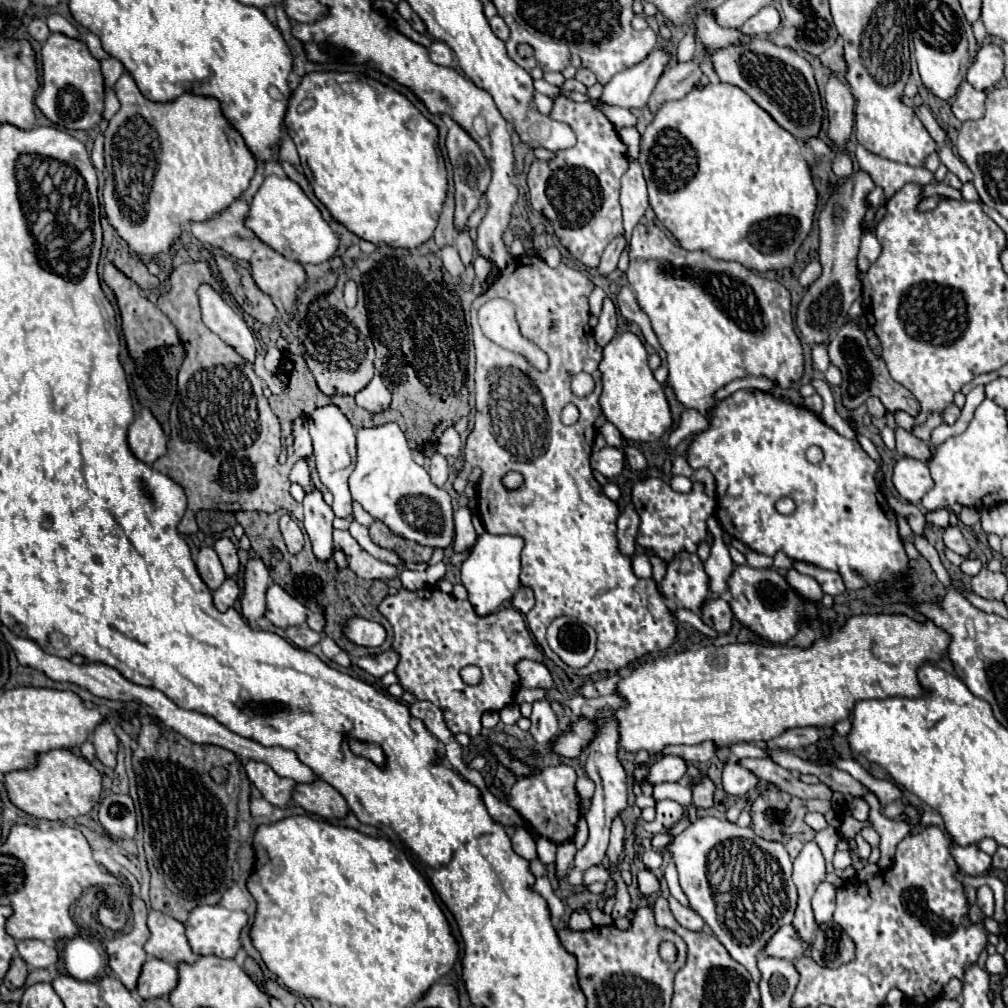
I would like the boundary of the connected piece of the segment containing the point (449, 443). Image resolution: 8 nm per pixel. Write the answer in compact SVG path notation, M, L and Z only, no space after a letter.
M453 426L445 428L443 436L439 438L437 452L443 454L443 456L457 456L457 458L461 458L461 438L459 438L459 434L457 434L457 430Z

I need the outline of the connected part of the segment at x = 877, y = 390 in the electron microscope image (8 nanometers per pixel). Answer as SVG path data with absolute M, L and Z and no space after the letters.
M857 322L853 324L845 324L837 336L829 342L829 356L831 356L831 364L835 364L841 372L843 372L843 384L841 384L841 400L843 406L847 410L855 410L859 408L869 396L879 396L881 402L885 404L885 408L889 412L907 412L909 416L917 416L919 414L919 402L913 398L913 394L897 384L891 376L889 370L883 362L883 358L877 358L869 346L867 346L867 338L865 338L865 330L859 328Z

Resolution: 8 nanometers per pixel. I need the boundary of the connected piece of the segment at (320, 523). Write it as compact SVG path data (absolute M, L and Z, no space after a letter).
M315 490L311 494L305 496L303 500L303 506L305 506L305 518L303 518L303 524L305 524L305 530L311 538L311 544L313 544L313 554L319 562L327 562L333 554L333 510L331 506L327 506L321 498L321 492Z

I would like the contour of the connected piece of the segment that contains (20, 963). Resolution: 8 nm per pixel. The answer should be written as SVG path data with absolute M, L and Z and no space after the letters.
M15 956L13 962L11 962L11 968L9 968L7 976L5 976L5 984L15 986L15 988L21 988L21 986L25 984L27 974L29 974L29 972L27 972L27 964L25 964L25 960L19 958L19 956Z

